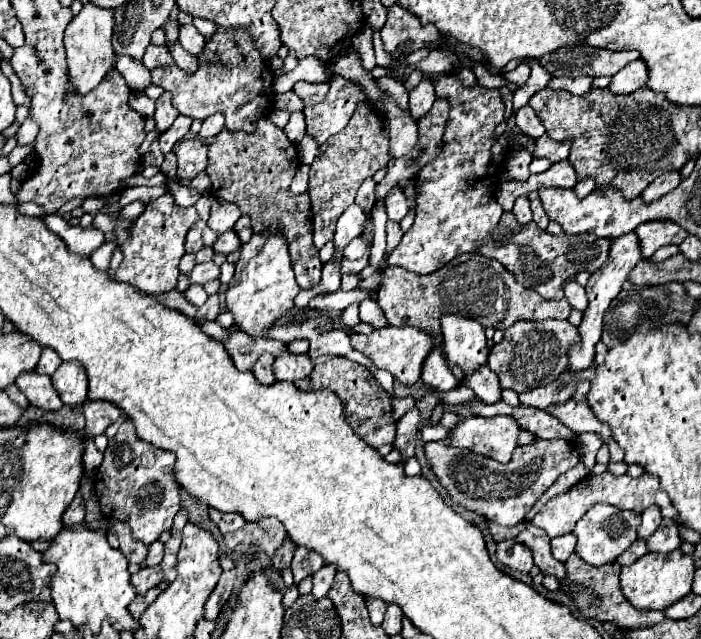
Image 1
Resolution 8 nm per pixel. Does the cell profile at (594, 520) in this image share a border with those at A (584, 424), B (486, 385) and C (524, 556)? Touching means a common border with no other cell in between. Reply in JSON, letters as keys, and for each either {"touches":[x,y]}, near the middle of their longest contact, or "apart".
{"A":"apart","B":"apart","C":"apart"}

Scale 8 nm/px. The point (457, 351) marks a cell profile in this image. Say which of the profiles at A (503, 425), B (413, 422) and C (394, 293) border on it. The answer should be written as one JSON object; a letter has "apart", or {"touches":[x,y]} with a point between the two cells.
{"A":"apart","B":"apart","C":{"touches":[458,315]}}

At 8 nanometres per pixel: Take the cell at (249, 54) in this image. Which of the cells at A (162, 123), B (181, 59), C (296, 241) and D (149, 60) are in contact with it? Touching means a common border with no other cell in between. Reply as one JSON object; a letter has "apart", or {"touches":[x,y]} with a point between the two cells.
{"A":{"touches":[172,102]},"B":{"touches":[185,71]},"C":{"touches":[246,130]},"D":{"touches":[162,67]}}

